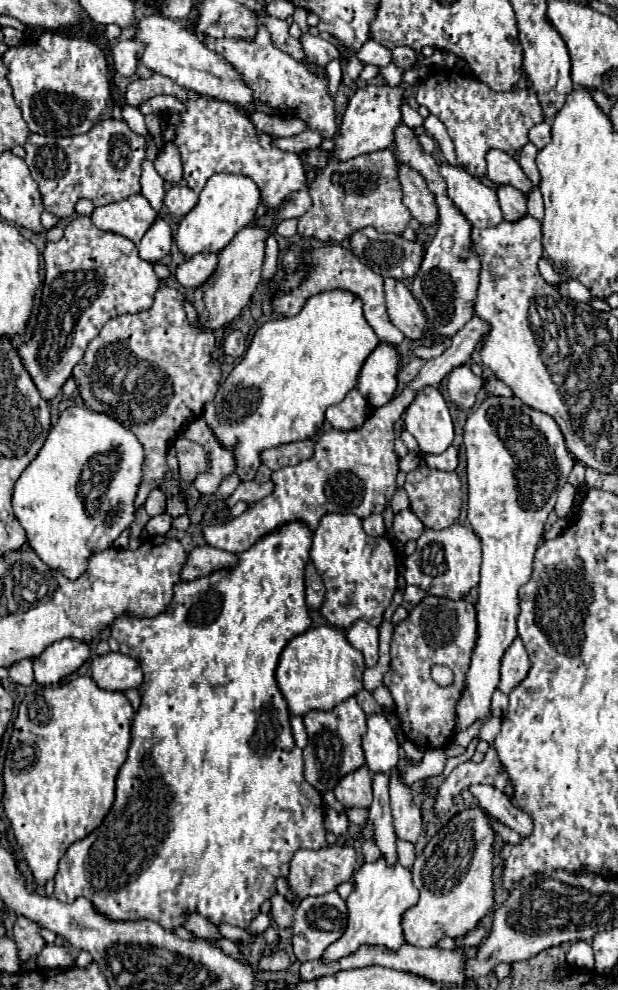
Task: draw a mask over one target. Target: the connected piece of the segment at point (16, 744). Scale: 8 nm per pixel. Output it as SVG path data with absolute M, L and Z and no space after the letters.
M79 676L61 686L39 686L19 704L9 750L3 766L3 808L15 840L39 886L55 878L65 850L91 834L107 816L115 800L115 778L131 746L131 720L135 710L123 692L101 690L89 676Z

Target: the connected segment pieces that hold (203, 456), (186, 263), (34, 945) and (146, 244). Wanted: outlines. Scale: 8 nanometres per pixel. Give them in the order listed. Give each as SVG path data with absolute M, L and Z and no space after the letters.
M177 438L175 448L177 448L177 458L179 458L181 478L185 482L195 480L195 476L199 474L199 468L203 468L203 464L207 464L207 452L203 452L203 448L199 448L199 444L183 440L183 438Z
M195 254L191 258L185 258L177 268L175 268L175 278L181 286L185 288L199 288L211 272L215 272L217 264L217 254Z
M18 916L13 927L13 940L19 948L19 960L29 962L39 956L45 942L39 934L40 926L27 918Z
M157 216L153 226L145 232L141 242L137 244L139 256L143 260L147 260L147 262L163 260L169 254L169 250L171 250L171 244L173 244L171 238L173 238L171 226L161 216Z

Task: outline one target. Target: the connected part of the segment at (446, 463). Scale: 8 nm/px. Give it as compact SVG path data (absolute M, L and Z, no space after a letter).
M449 446L443 454L425 454L423 464L429 468L435 468L435 470L453 472L457 468L457 450L453 446Z

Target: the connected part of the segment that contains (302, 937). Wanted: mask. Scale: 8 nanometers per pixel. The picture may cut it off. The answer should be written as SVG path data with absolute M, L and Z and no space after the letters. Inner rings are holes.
M333 890L321 896L307 896L301 900L301 904L295 910L295 922L293 922L293 952L299 962L317 960L321 958L323 950L339 940L347 928L347 906L345 900Z

